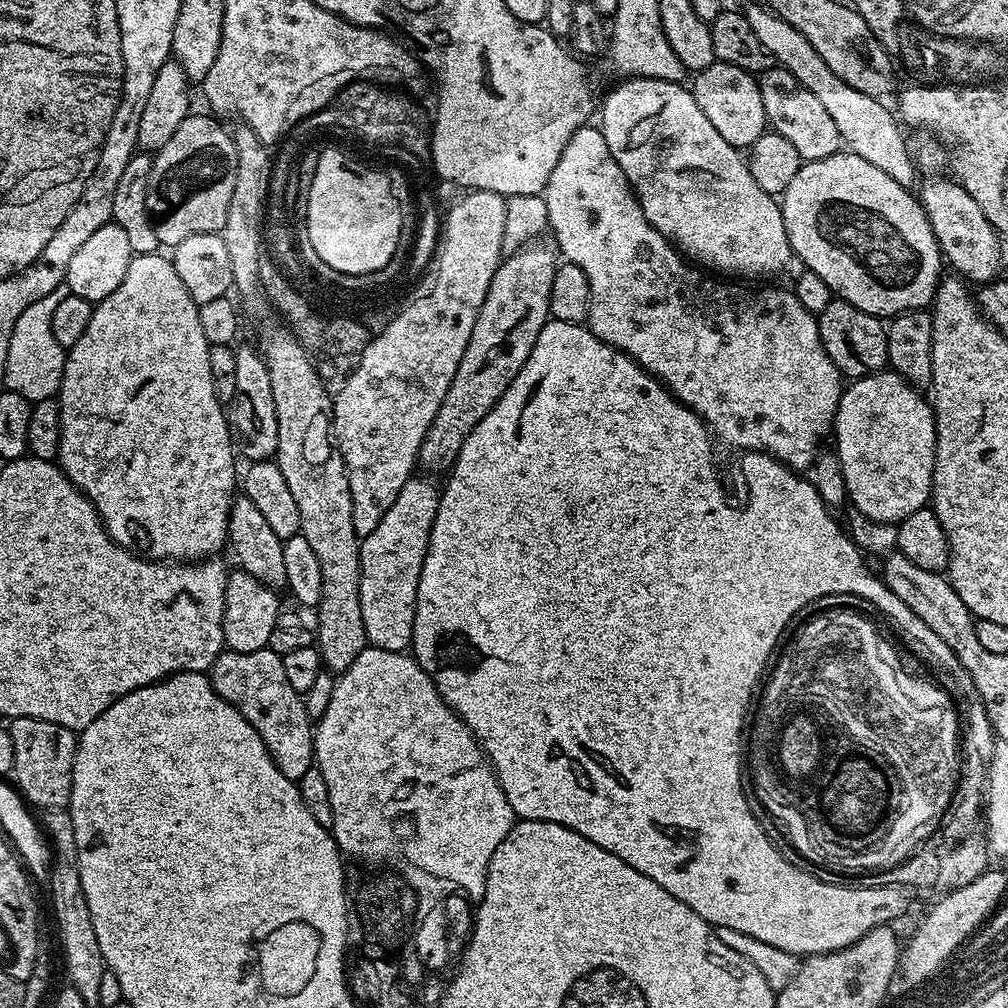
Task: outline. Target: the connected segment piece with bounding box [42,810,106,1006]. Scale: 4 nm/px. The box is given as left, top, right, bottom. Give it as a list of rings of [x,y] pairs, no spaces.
[[[48,810],[43,813],[42,828],[50,841],[52,852],[52,877],[46,887],[52,892],[52,912],[56,915],[56,928],[60,931],[60,948],[64,951],[64,968],[68,971],[67,983],[90,1006],[99,1005],[98,990],[102,987],[102,974],[106,971],[102,950],[98,950],[98,938],[94,934],[94,922],[90,922],[90,906],[86,906],[86,894],[82,894],[82,878],[78,874],[78,846],[74,842],[74,822],[67,810]]]

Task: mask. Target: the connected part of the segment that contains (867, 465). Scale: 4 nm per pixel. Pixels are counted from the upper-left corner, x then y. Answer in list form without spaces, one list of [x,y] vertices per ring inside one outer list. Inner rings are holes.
[[[891,370],[872,372],[868,376],[853,379],[849,384],[852,385],[849,388],[847,385],[840,393],[836,421],[832,423],[832,432],[834,433],[834,437],[836,436],[834,451],[842,466],[842,478],[846,478],[848,500],[851,507],[860,511],[866,519],[872,519],[878,523],[899,525],[901,520],[910,518],[910,514],[914,514],[918,509],[925,507],[932,499],[932,479],[934,478],[934,462],[936,461],[936,414],[933,405],[927,399],[924,401],[916,393],[919,391],[909,384],[903,376]]]

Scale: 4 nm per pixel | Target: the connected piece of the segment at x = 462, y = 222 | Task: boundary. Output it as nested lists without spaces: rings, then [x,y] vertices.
[[[475,190],[461,196],[464,197],[449,210],[448,217],[445,215],[442,220],[442,235],[438,241],[438,255],[434,260],[436,277],[432,280],[432,289],[425,296],[418,297],[413,304],[408,304],[405,308],[403,305],[396,315],[392,317],[392,321],[365,346],[363,352],[360,353],[355,361],[355,364],[357,363],[356,369],[349,374],[348,381],[340,388],[340,400],[338,396],[332,402],[334,436],[338,441],[338,447],[348,471],[348,489],[352,499],[354,530],[356,535],[361,538],[368,536],[370,530],[374,530],[374,526],[378,526],[378,522],[382,522],[382,514],[386,514],[386,510],[390,510],[390,506],[394,506],[394,498],[398,498],[398,490],[402,490],[402,486],[406,486],[406,482],[411,480],[417,471],[420,447],[426,438],[426,430],[430,430],[430,422],[434,422],[434,414],[438,414],[438,406],[442,406],[442,398],[446,398],[446,390],[450,390],[450,382],[454,382],[454,370],[458,370],[458,362],[462,362],[462,354],[466,354],[466,342],[470,342],[470,330],[474,330],[474,322],[478,318],[478,310],[482,310],[482,302],[486,298],[486,290],[490,290],[490,278],[494,278],[502,259],[502,253],[505,251],[504,231],[506,230],[506,206],[508,205],[508,200],[496,192],[478,192]]]

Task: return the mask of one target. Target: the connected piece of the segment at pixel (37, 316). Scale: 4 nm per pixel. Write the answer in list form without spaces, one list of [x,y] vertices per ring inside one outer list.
[[[62,283],[46,298],[38,298],[38,302],[30,302],[22,314],[18,314],[18,322],[14,322],[14,330],[10,334],[10,350],[6,350],[6,366],[2,370],[3,387],[14,394],[22,394],[22,398],[31,400],[51,400],[59,393],[66,349],[58,346],[58,338],[54,338],[54,309],[69,296],[67,283]]]

